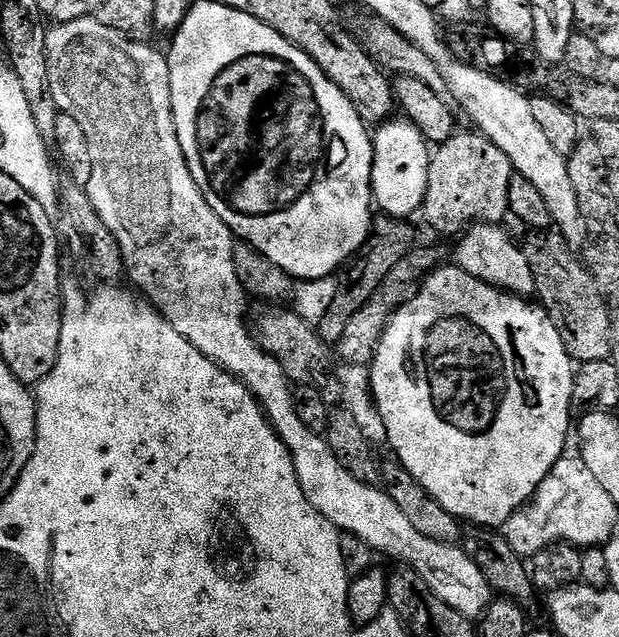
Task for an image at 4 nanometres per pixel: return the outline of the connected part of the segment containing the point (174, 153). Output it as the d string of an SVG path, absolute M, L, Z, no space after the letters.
M96 16L75 20L74 22L58 23L46 33L45 39L47 40L47 56L51 68L51 92L55 96L55 104L59 104L61 113L71 116L71 120L79 120L79 128L83 128L83 133L87 136L87 148L91 148L91 164L93 165L91 180L87 187L89 199L95 208L95 212L99 214L99 220L103 220L107 232L111 232L111 236L119 244L121 259L125 261L124 273L127 278L129 274L130 280L146 294L142 295L148 299L153 309L168 320L171 328L175 328L175 332L179 332L179 336L183 336L183 340L195 344L195 348L199 348L199 352L203 352L203 356L207 356L212 362L219 364L221 369L226 370L228 374L238 378L255 395L258 404L265 411L265 417L273 425L273 430L281 437L283 444L287 444L287 448L291 452L291 460L295 464L295 472L299 476L303 496L307 496L310 504L323 517L331 520L331 524L338 530L353 533L359 539L365 540L378 555L386 554L389 558L398 558L396 560L398 563L410 566L415 572L419 572L419 576L423 576L427 588L431 588L431 592L435 592L435 596L439 596L439 600L443 600L443 604L447 604L452 610L462 614L464 618L480 619L484 615L485 609L489 607L491 591L483 572L479 572L479 564L475 564L475 560L471 560L471 556L467 556L467 552L460 545L439 544L439 540L431 540L431 536L423 536L420 532L415 532L415 527L411 525L411 520L407 520L403 508L399 508L399 504L395 504L395 500L391 500L391 496L386 494L384 489L377 486L368 486L359 480L355 480L351 476L351 472L347 472L347 468L343 468L343 464L339 464L335 452L331 452L331 448L324 437L311 431L306 424L303 424L302 420L299 420L299 415L295 410L295 400L293 399L294 387L291 385L289 378L283 372L280 364L267 352L263 352L263 348L259 348L259 344L253 339L251 326L247 318L245 322L247 295L244 288L239 284L239 276L235 272L235 252L233 251L235 235L227 224L223 224L223 220L213 211L211 204L207 204L199 184L195 184L195 176L191 176L191 168L183 156L183 144L179 144L179 136L175 128L175 116L171 108L171 76L169 75L168 57L162 51L160 54L159 51L152 50L152 45L144 42L133 42L130 38L122 36L117 30L107 28L107 24L99 24Z

